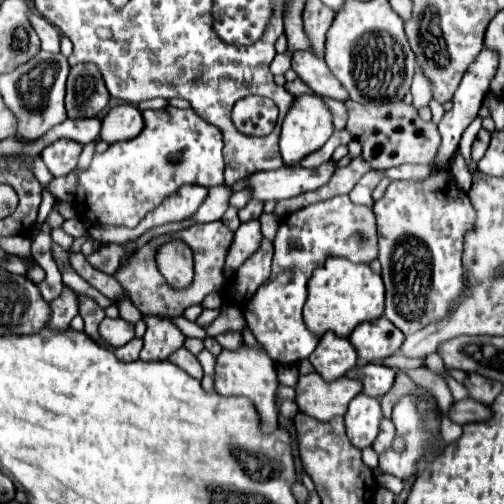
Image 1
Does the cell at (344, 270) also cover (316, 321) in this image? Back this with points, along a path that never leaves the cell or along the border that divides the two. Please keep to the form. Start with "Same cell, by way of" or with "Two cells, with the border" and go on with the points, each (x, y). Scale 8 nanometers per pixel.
Same cell, by way of (338, 273)

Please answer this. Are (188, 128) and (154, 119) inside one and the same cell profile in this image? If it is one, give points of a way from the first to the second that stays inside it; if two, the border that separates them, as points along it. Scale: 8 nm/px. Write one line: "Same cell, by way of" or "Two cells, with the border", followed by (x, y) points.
Same cell, by way of (171, 130)

